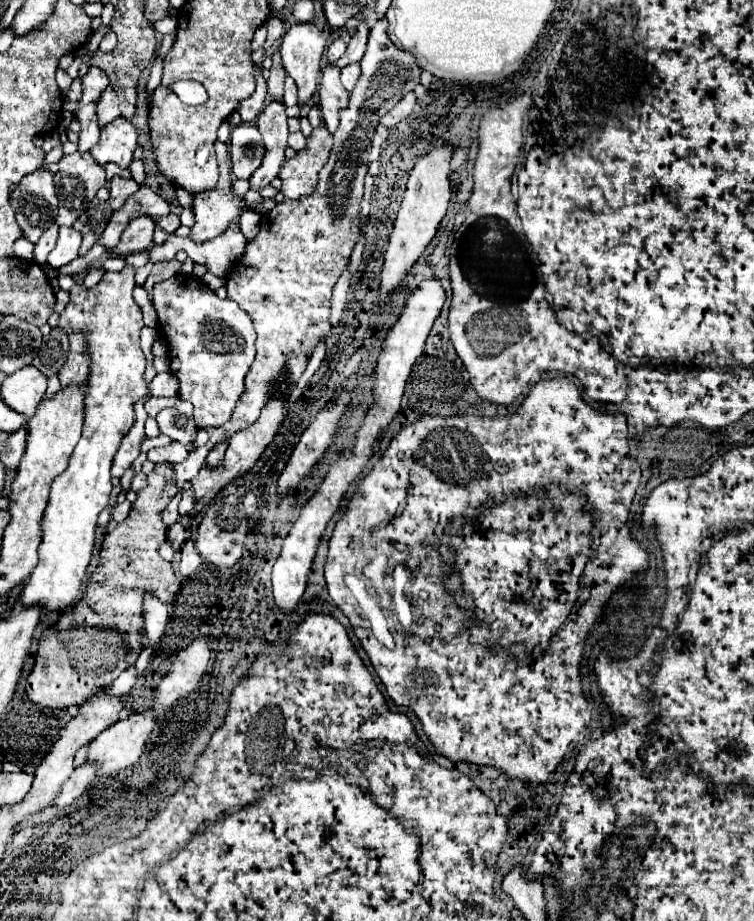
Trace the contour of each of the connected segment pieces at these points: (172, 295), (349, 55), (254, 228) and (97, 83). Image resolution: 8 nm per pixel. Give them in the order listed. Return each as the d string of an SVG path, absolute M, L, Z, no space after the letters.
M178 273L166 281L160 281L154 285L154 305L158 311L158 329L162 339L168 343L168 361L170 371L180 381L180 393L178 397L190 401L194 405L194 421L202 427L220 427L224 425L238 401L238 397L244 391L244 377L254 361L256 349L254 349L254 327L248 319L248 313L242 311L232 299L218 299L218 295L198 277Z
M360 19L358 29L356 29L356 33L354 33L352 39L350 39L344 57L336 63L338 67L344 67L344 65L348 65L348 63L354 63L354 61L360 61L360 59L362 59L362 55L364 55L364 51L366 51L368 31L370 31L370 27L366 25L366 19Z
M244 211L240 217L240 229L244 233L244 237L250 241L258 235L258 225L260 225L260 213L258 211Z
M90 67L90 71L84 75L84 95L80 99L80 105L98 101L100 93L108 87L108 75L100 67Z

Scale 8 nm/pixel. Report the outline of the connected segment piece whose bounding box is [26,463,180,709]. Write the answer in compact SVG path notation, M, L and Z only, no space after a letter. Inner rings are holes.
M156 465L148 475L148 487L138 493L130 515L106 533L100 565L92 573L84 597L68 613L68 619L72 621L58 621L40 637L36 665L28 675L26 685L26 693L36 705L54 709L80 705L88 695L110 687L122 671L136 663L138 649L142 647L140 629L144 627L144 597L156 593L162 603L168 603L176 597L180 587L174 583L170 563L158 553L160 545L168 541L168 525L162 521L162 511L176 493L176 471L172 471L172 465Z

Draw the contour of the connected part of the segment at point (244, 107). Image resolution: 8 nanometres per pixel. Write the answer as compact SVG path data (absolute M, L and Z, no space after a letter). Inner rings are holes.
M256 75L256 91L252 93L252 97L248 97L244 103L238 105L238 113L242 115L244 123L250 123L258 117L264 105L266 105L266 79L262 75Z

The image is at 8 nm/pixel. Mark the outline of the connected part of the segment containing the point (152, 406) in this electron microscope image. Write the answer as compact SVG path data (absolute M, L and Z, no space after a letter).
M174 397L174 399L148 399L148 401L144 403L144 407L146 407L146 413L148 413L150 417L156 417L162 409L172 407L174 403L176 403L176 397Z

